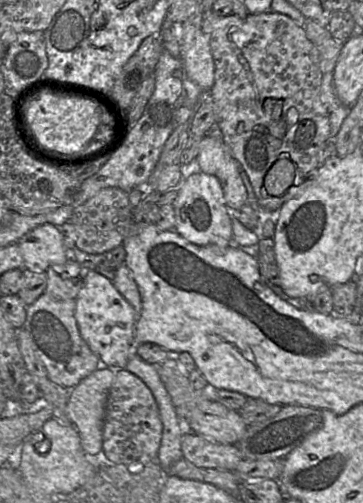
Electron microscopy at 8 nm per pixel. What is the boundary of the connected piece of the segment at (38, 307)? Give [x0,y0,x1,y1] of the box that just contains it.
[23,292,101,390]

